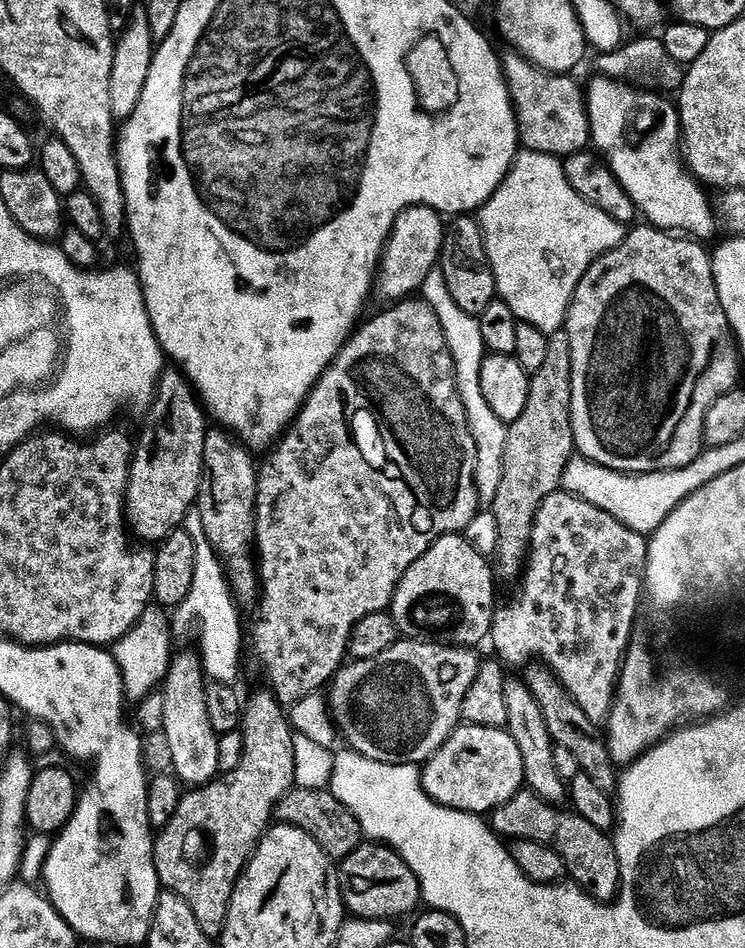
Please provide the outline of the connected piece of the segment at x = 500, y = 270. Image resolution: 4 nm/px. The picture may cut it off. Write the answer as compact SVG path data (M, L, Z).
M527 150L517 155L507 178L479 209L478 219L488 261L494 270L497 297L510 306L519 323L538 326L538 330L549 334L565 327L572 295L588 267L617 248L626 235L625 225L614 222L610 214L602 214L598 206L586 202L570 186L561 157Z

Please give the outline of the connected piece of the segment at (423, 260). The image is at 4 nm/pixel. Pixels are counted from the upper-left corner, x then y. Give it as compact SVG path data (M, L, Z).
M408 208L398 214L384 245L384 255L380 257L380 267L374 276L374 288L384 302L399 302L409 299L437 271L440 251L444 245L446 220L433 208Z

